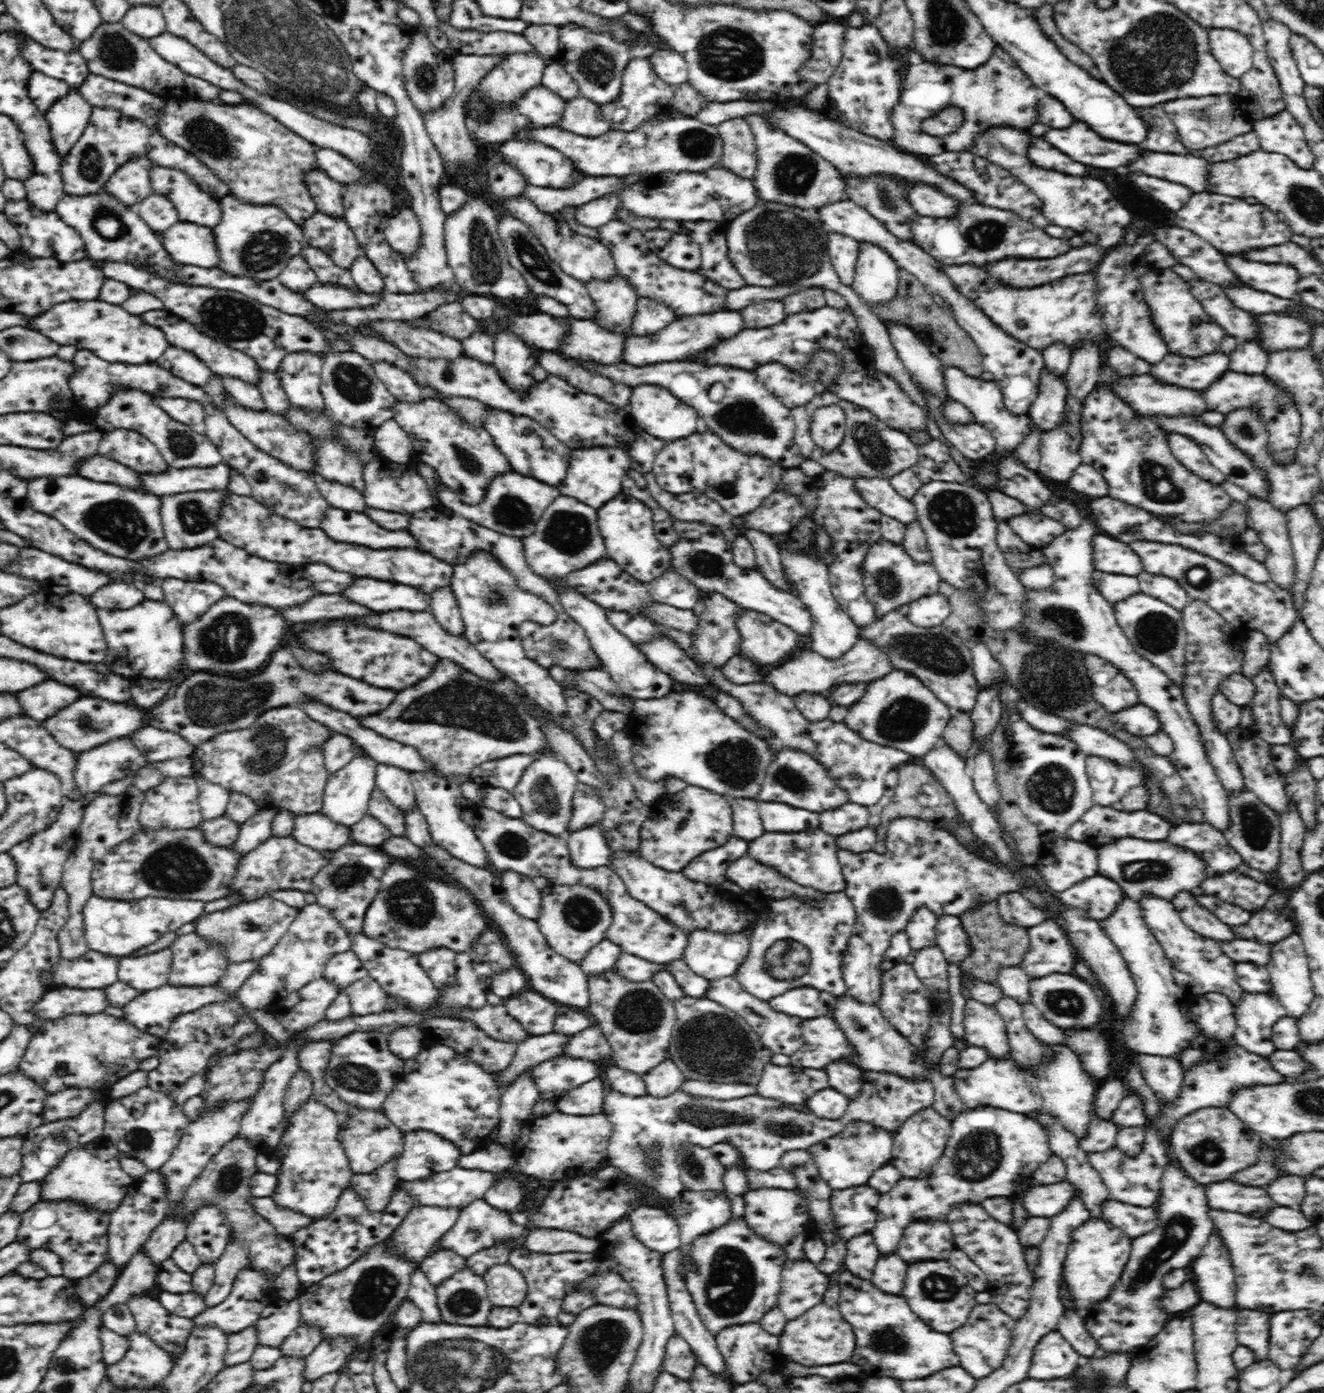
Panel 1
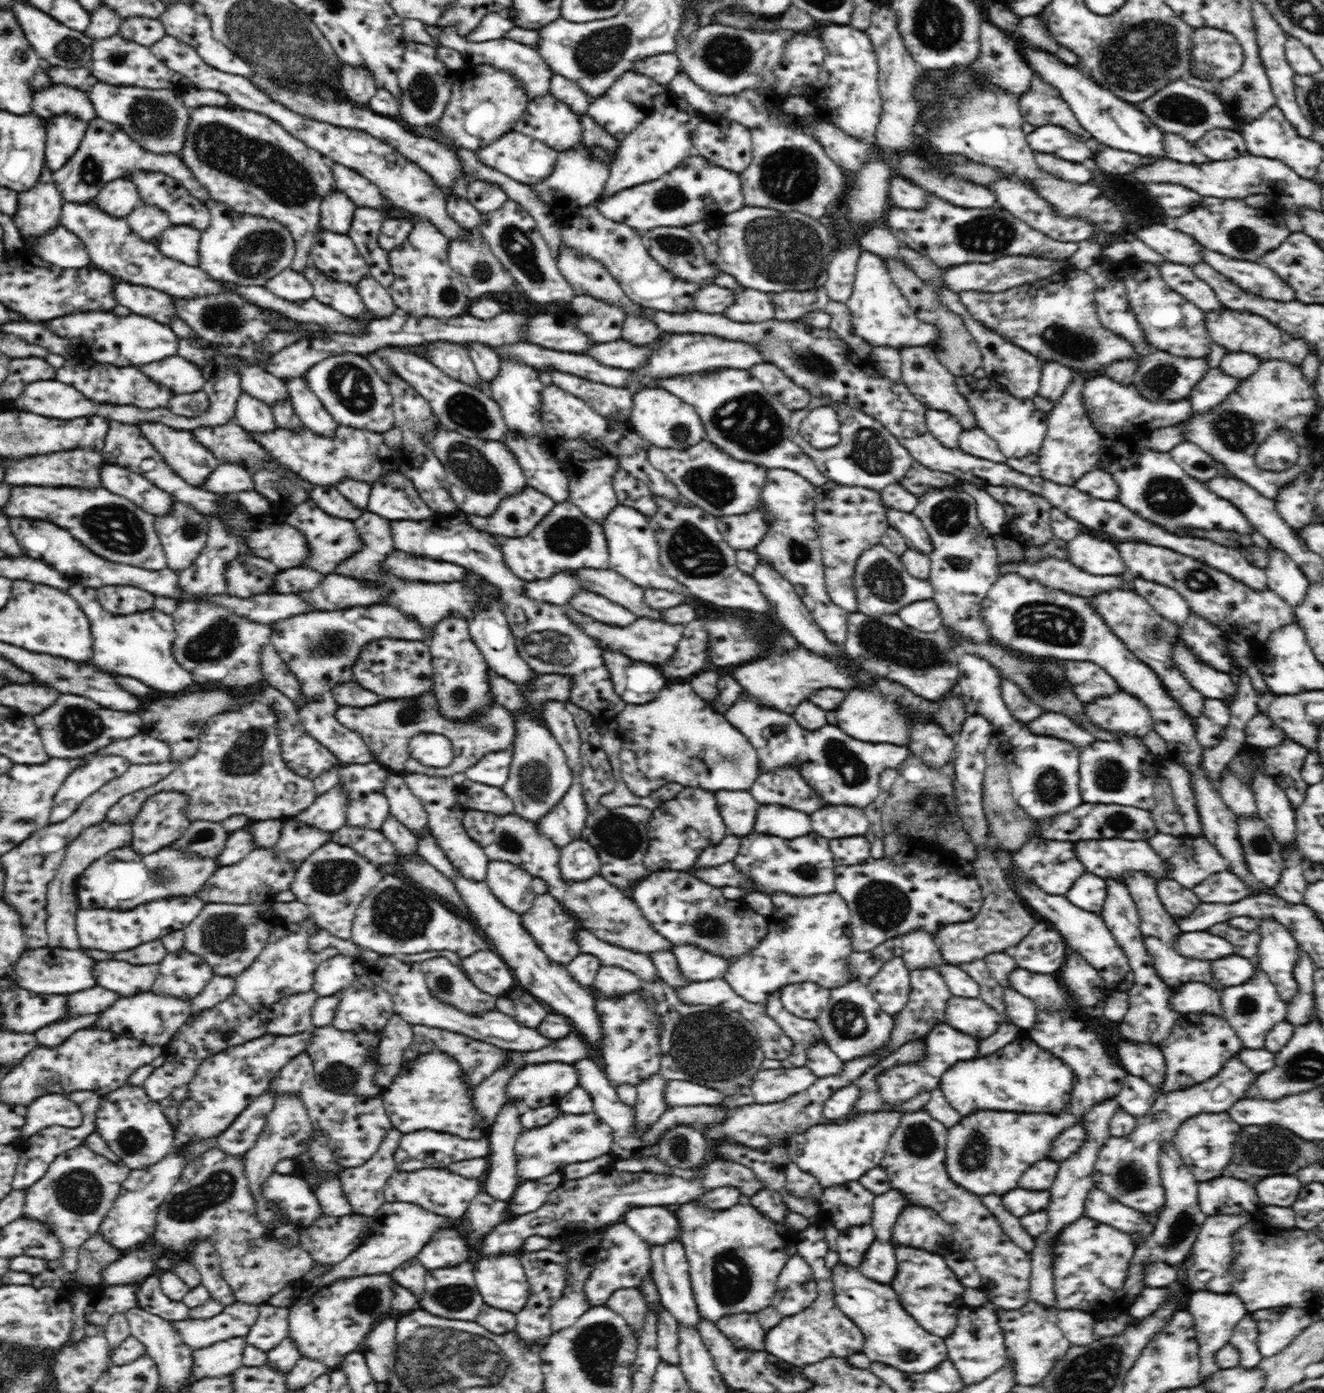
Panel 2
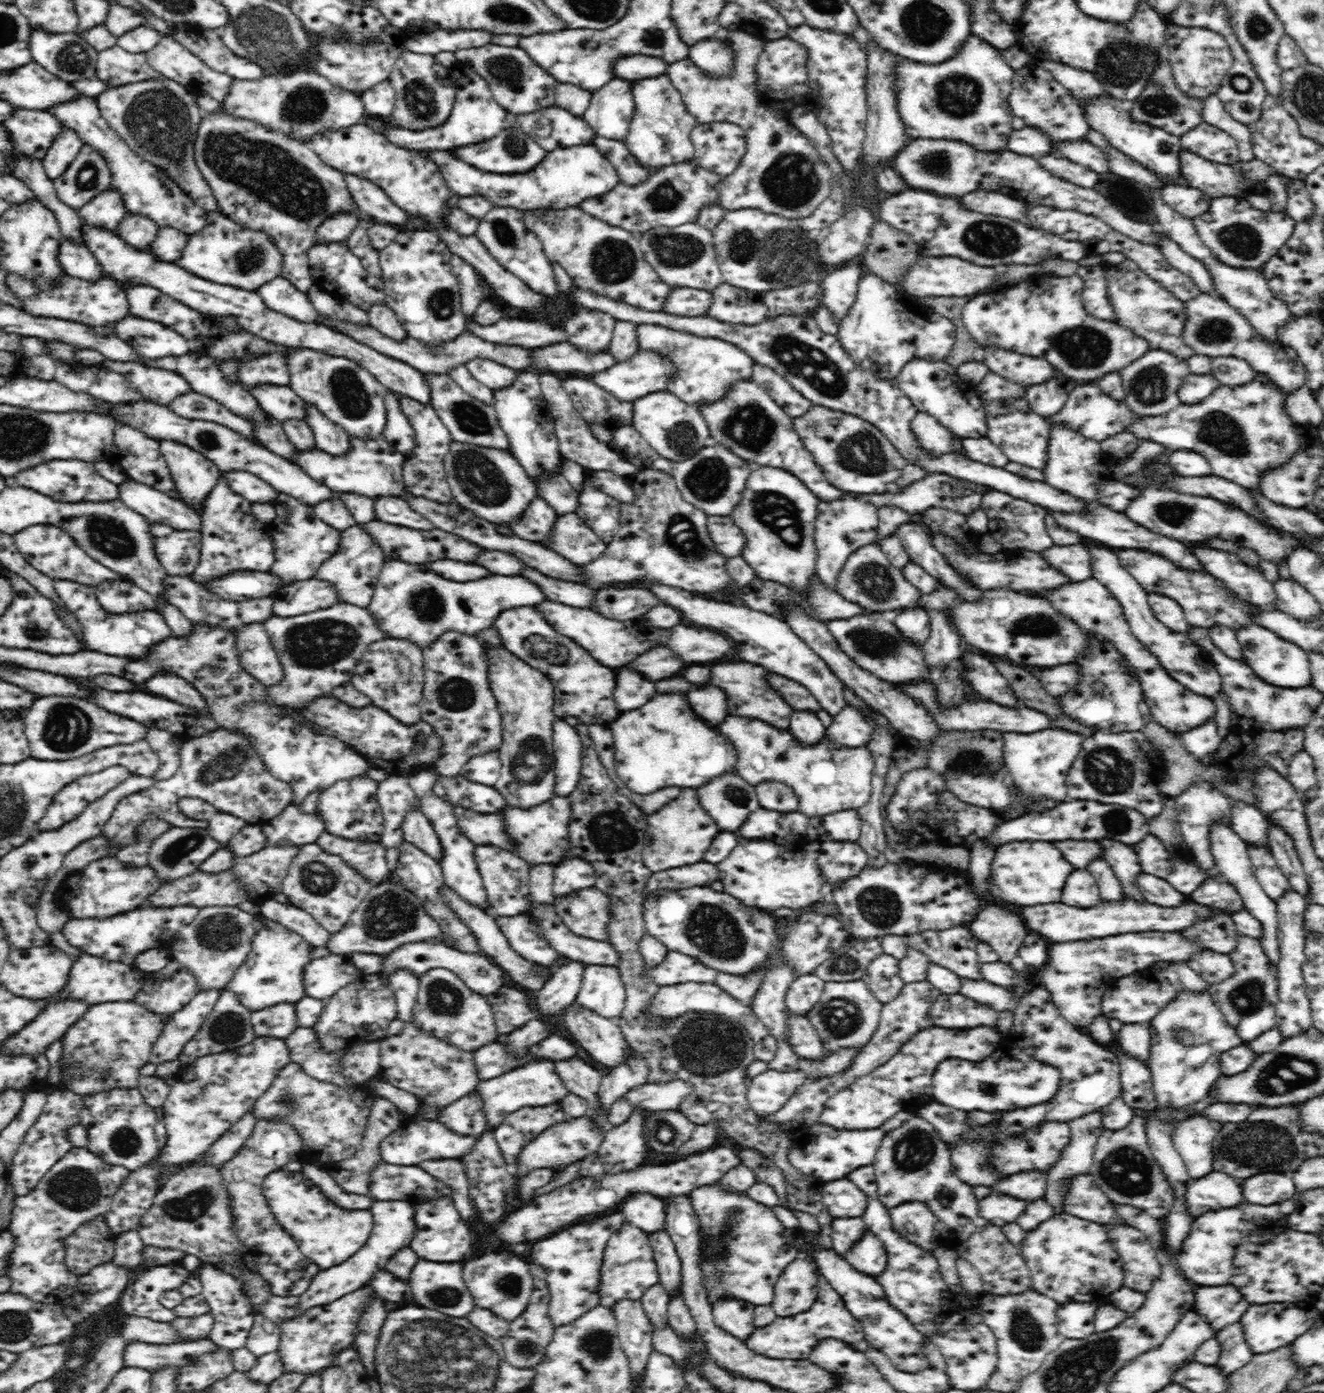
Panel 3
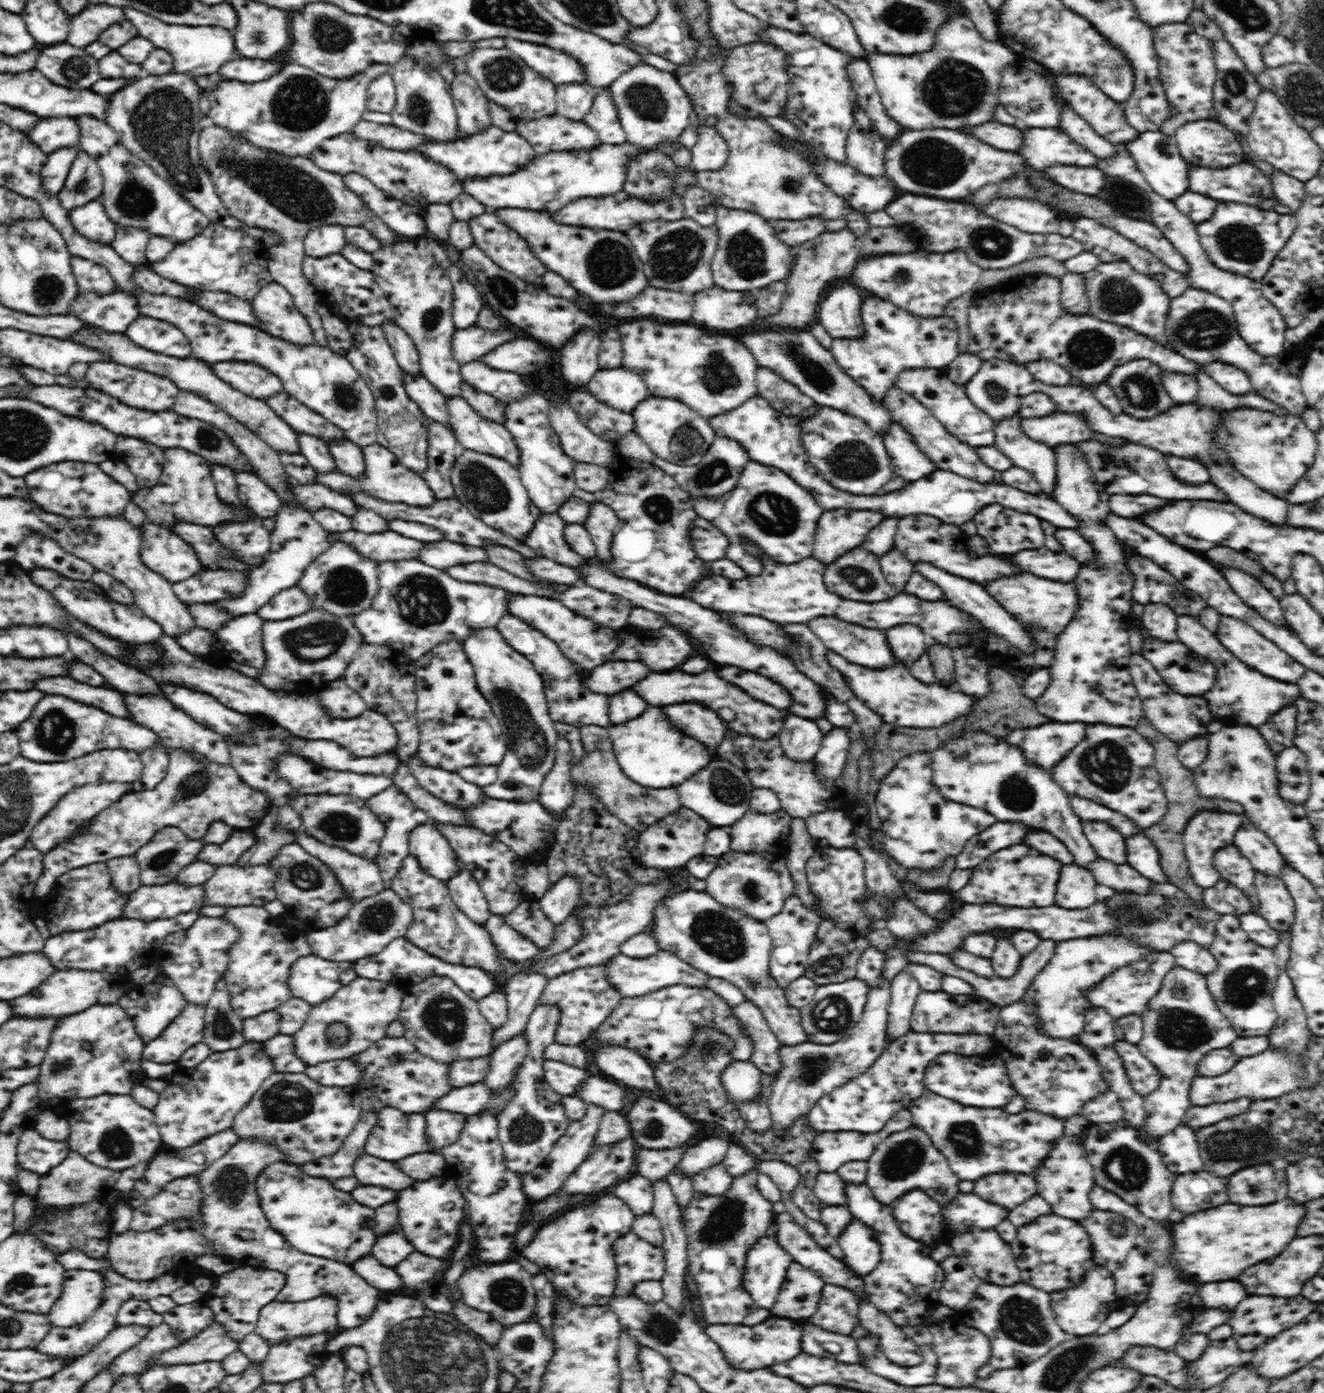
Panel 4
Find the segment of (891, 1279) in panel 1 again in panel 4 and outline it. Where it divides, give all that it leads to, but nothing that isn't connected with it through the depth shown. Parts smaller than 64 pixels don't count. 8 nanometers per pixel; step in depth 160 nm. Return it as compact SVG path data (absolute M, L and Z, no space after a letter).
M852 1219L837 1236L848 1267L858 1275L868 1274L880 1264L881 1248L872 1236L874 1232L858 1219Z

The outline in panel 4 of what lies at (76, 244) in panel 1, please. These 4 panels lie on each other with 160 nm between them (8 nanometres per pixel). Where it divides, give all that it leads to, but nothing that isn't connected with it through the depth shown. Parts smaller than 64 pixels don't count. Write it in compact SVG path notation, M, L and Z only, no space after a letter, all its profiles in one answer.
M72 255L70 264L81 292L108 295L118 290L115 280L105 266L76 255Z

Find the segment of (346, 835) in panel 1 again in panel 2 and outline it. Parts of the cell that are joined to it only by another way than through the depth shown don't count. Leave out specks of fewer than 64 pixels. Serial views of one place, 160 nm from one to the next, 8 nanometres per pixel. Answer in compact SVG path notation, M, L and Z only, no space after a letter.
M286 819L280 838L271 849L278 858L301 862L330 842L330 835L331 832L308 826L299 820Z

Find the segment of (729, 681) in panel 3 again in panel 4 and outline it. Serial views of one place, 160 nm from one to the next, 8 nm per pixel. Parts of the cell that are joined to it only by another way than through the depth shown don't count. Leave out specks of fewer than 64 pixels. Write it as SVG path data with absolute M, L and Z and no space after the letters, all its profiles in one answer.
M706 670L698 676L690 676L686 672L666 672L666 674L648 674L646 680L632 686L632 690L640 692L640 696L650 706L668 706L676 702L698 702L708 706L710 710L730 708L734 712L734 720L725 722L726 730L733 730L742 736L753 736L758 740L770 740L774 738L784 726L786 714L774 706L756 700L752 695L748 696L742 688L728 684L726 680L718 678L712 670Z

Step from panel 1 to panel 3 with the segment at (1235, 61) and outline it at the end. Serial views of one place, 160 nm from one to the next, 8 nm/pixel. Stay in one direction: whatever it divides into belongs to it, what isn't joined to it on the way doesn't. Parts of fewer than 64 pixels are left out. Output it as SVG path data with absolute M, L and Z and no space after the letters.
M1171 23L1166 29L1164 55L1170 63L1176 86L1190 98L1217 94L1221 80L1232 66L1233 58L1228 43L1218 32L1202 27L1181 27Z

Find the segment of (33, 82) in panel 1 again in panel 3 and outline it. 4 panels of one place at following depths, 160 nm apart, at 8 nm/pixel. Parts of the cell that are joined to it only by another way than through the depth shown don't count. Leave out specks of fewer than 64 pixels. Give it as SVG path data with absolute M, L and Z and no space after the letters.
M81 95L72 102L56 104L46 111L50 111L54 117L58 117L65 128L73 130L84 145L93 146L104 157L112 174L111 188L116 189L122 195L122 203L128 214L145 216L154 220L158 227L172 227L188 236L198 233L206 227L207 212L198 207L180 187L176 187L174 181L159 171L157 166L142 160L142 157L138 156L126 144L126 141L110 128L100 114L95 98Z

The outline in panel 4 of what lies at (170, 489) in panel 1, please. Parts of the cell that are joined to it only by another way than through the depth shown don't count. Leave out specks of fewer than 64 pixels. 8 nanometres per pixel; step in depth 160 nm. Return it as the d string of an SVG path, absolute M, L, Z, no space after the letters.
M238 471L236 482L240 501L261 518L272 518L280 512L282 502L279 496L254 473Z

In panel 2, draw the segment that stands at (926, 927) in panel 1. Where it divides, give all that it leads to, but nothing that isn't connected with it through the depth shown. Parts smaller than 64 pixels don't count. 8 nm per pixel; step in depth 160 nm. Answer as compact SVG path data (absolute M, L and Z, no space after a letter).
M919 929L900 936L900 938L903 949L901 959L908 970L938 968L945 964L934 934Z

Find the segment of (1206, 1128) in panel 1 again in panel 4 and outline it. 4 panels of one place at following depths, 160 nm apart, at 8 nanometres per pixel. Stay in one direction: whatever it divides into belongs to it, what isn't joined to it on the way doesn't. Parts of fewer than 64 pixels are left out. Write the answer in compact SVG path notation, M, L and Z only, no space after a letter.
M1180 1125L1162 1136L1155 1150L1162 1156L1170 1172L1183 1175L1200 1172L1206 1168L1198 1149L1196 1130Z

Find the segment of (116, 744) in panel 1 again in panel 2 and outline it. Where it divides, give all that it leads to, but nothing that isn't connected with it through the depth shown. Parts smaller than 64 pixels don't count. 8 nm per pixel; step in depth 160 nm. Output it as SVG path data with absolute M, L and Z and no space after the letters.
M85 756L53 798L50 824L66 820L78 810L86 798L94 795L102 786L123 776L131 764L122 756Z

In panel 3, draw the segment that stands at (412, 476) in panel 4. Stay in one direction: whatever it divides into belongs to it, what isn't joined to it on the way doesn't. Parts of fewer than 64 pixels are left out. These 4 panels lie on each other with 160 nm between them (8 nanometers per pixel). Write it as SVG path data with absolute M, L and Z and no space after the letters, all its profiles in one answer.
M383 435L376 439L362 440L351 437L351 450L344 456L332 456L316 448L308 451L296 451L296 464L320 484L326 485L334 494L353 492L368 498L380 496L408 497L406 485L402 479L402 468L406 456L395 451L386 442Z

